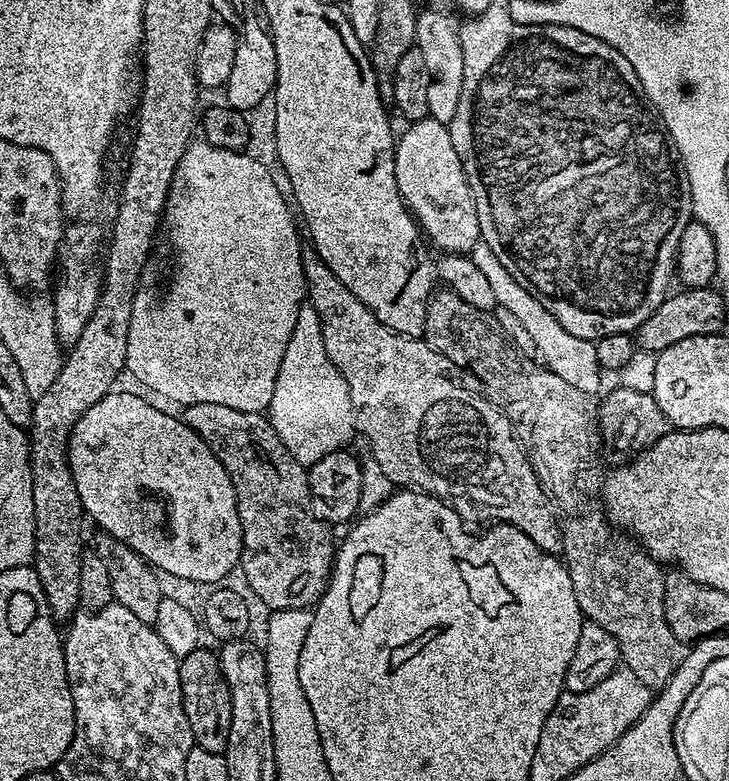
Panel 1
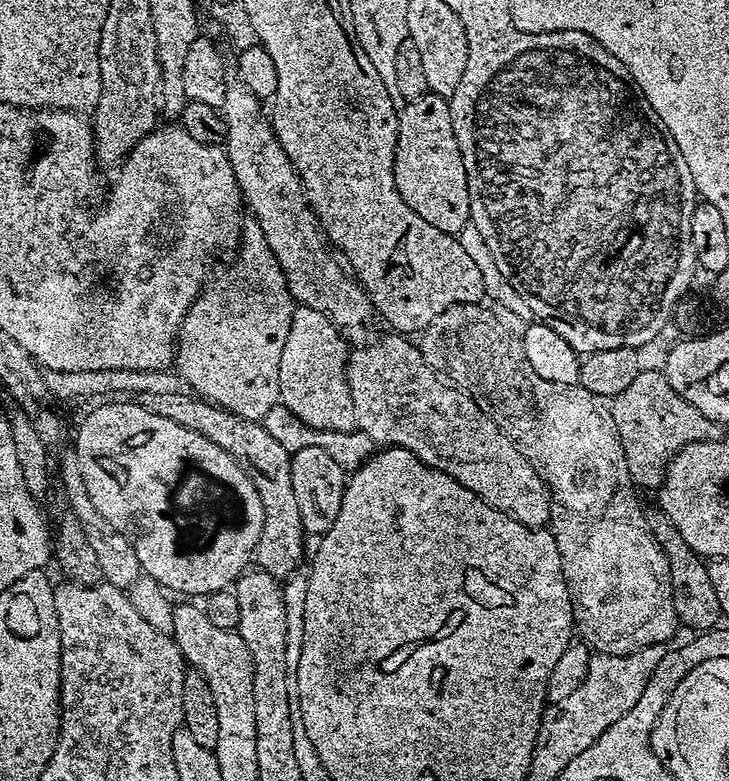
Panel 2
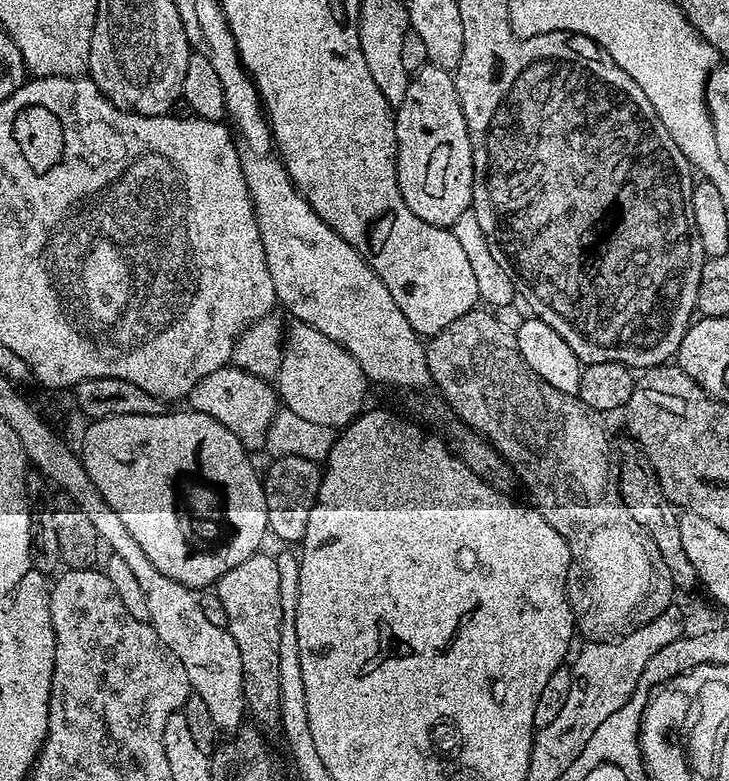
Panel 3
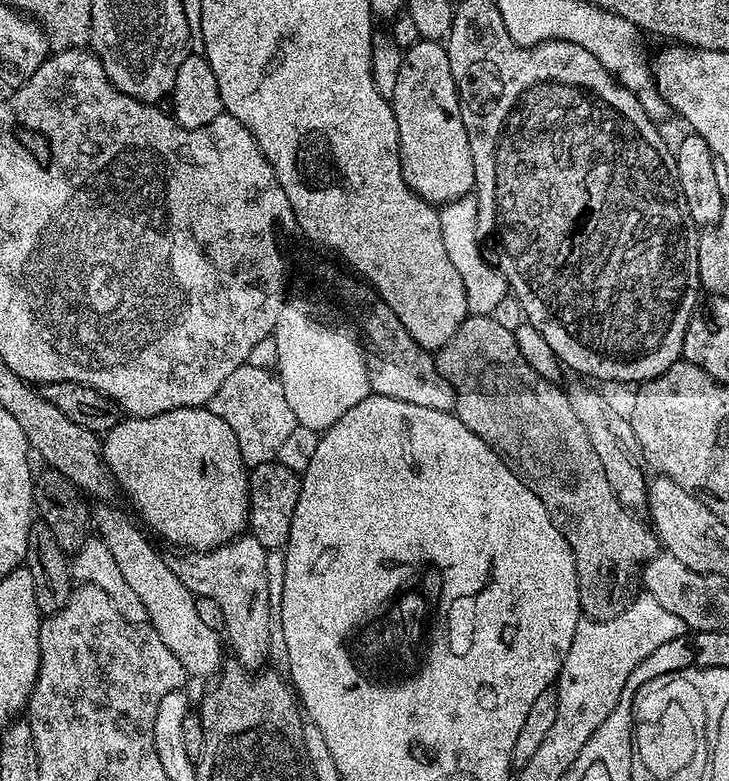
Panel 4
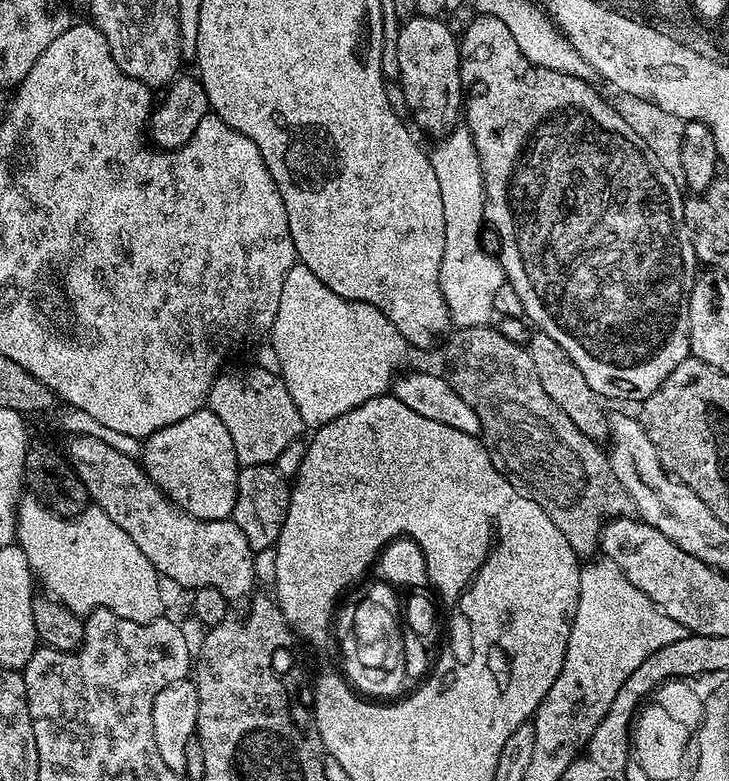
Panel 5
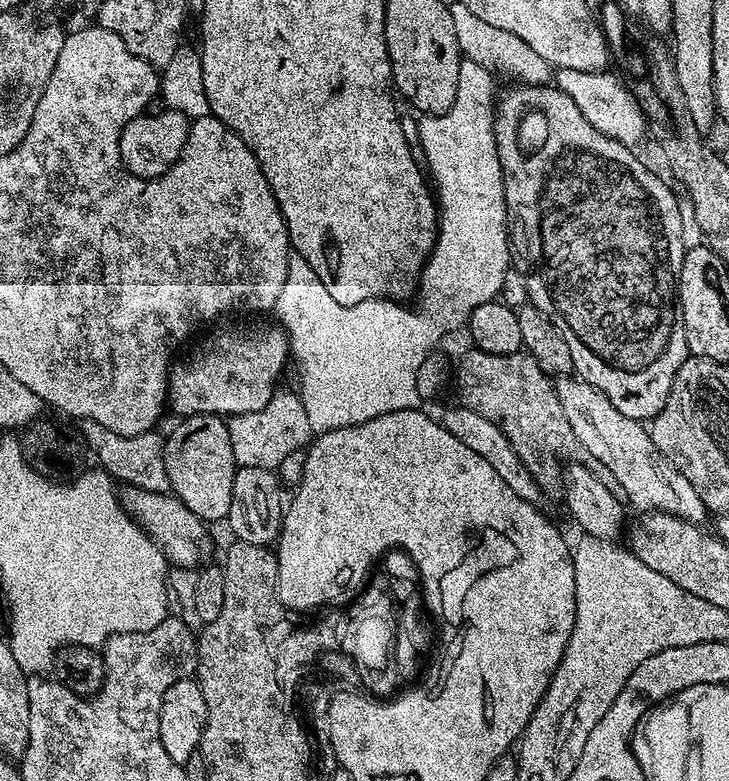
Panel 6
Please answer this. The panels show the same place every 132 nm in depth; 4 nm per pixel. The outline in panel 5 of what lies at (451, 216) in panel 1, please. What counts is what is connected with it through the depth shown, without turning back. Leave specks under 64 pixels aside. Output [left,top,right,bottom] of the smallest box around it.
[398,14,462,136]

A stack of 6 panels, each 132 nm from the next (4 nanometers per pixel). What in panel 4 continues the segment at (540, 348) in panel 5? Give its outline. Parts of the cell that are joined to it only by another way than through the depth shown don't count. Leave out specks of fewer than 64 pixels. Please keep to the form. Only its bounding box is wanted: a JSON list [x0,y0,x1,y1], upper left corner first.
[566,384,650,509]

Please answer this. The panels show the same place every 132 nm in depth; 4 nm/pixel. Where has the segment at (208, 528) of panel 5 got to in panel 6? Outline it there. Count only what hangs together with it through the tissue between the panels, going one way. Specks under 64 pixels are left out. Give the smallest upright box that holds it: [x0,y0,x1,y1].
[118,486,209,568]

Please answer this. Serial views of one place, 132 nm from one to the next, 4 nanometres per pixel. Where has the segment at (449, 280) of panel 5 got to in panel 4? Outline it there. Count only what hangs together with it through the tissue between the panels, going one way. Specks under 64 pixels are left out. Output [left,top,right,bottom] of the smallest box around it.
[439,195,510,316]

